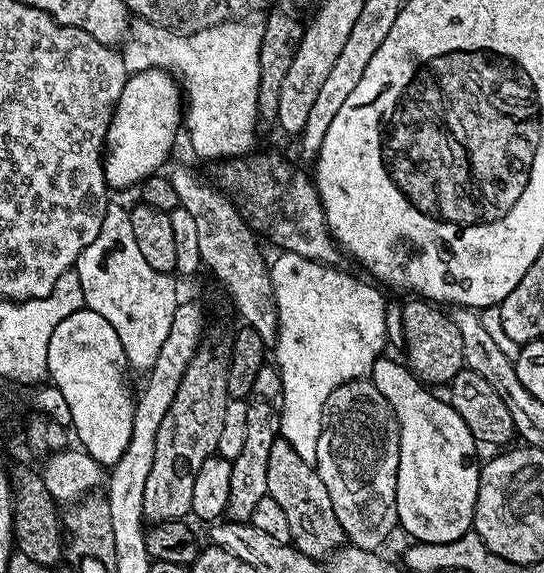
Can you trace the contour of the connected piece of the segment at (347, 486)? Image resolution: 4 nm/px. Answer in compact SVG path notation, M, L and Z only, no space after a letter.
M369 380L348 382L331 396L325 405L325 421L319 436L318 456L315 463L317 474L327 484L327 496L331 496L331 505L335 507L335 516L339 516L339 524L343 528L348 545L358 546L364 550L380 551L381 545L389 538L389 533L398 529L396 508L393 504L385 507L385 490L396 484L396 474L399 468L400 430L391 405L383 398L378 388Z

